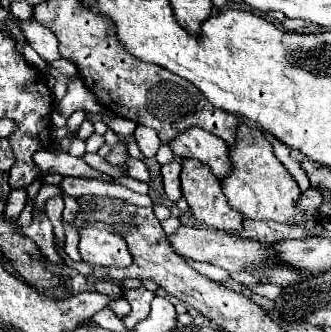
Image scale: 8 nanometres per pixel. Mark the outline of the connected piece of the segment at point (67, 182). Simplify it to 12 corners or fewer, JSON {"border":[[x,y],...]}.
{"border":[[63,176],[59,188],[69,196],[115,196],[135,206],[153,200],[125,186]]}

